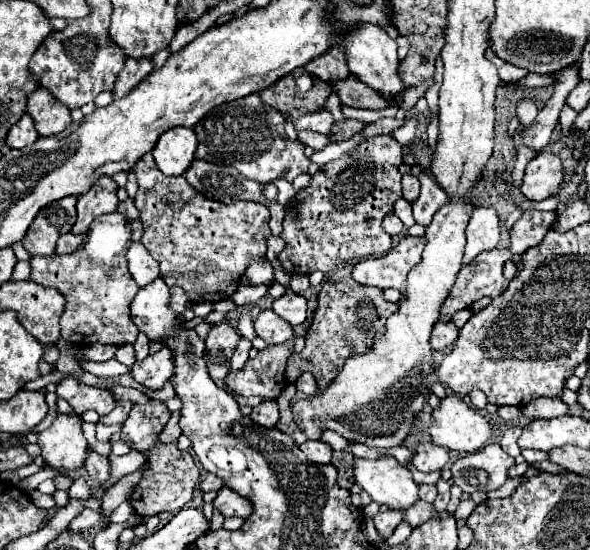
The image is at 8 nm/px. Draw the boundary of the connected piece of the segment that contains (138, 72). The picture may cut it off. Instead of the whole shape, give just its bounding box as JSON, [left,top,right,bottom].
[114,57,154,97]

